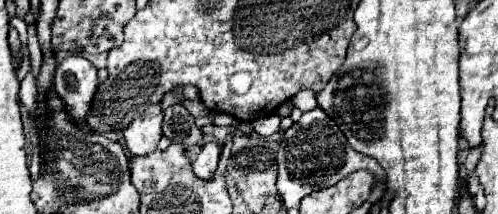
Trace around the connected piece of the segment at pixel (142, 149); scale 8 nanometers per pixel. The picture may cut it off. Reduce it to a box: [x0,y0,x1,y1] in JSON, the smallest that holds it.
[125,102,163,156]

